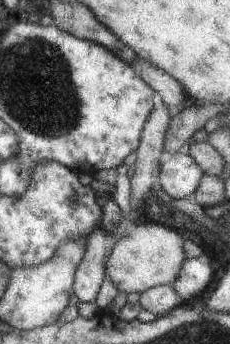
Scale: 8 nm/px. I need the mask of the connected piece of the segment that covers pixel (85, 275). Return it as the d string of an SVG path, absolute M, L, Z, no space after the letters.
M99 227L86 238L83 258L74 274L72 292L79 302L91 302L96 299L106 276L105 254L107 254L109 238Z

